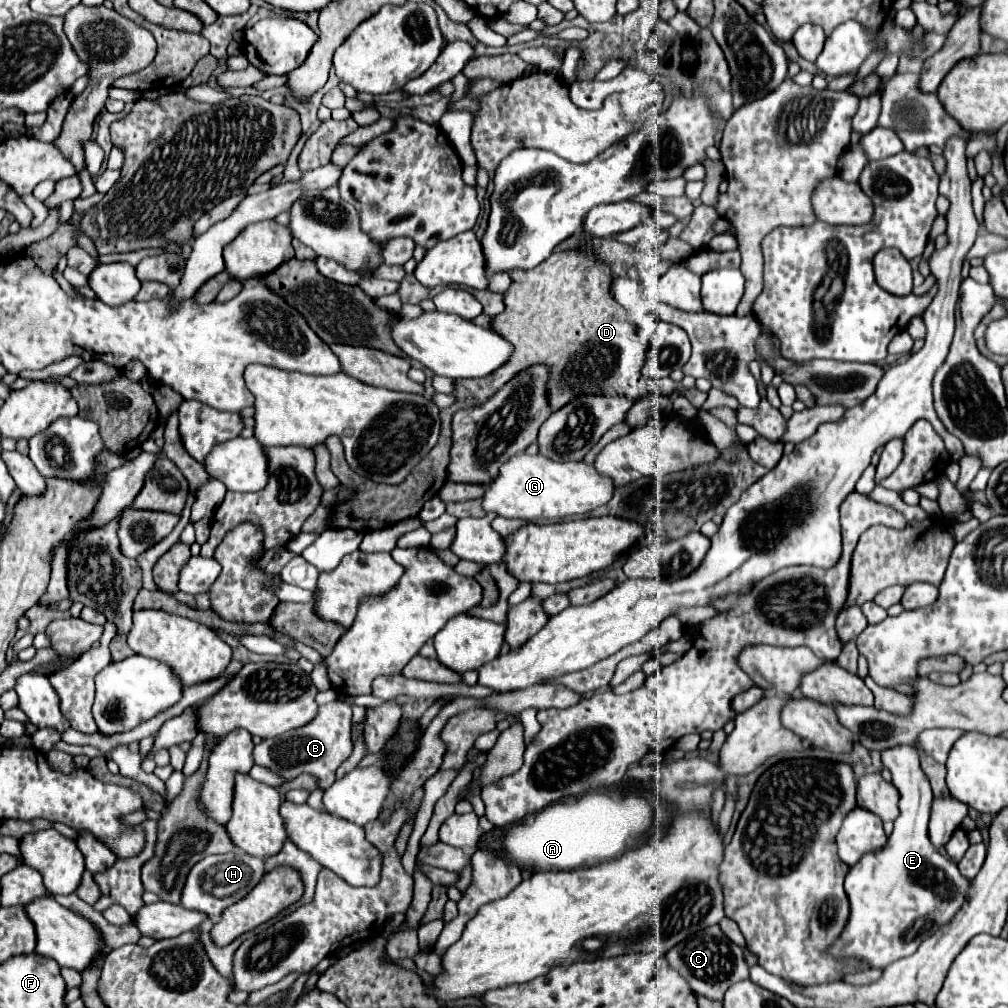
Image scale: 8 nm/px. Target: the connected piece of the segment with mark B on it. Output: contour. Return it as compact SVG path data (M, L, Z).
M330 702L318 708L318 714L304 728L290 730L282 736L262 740L254 748L254 762L264 766L284 778L286 782L294 780L300 774L312 774L320 790L326 790L336 780L336 768L352 754L352 708L346 702Z

